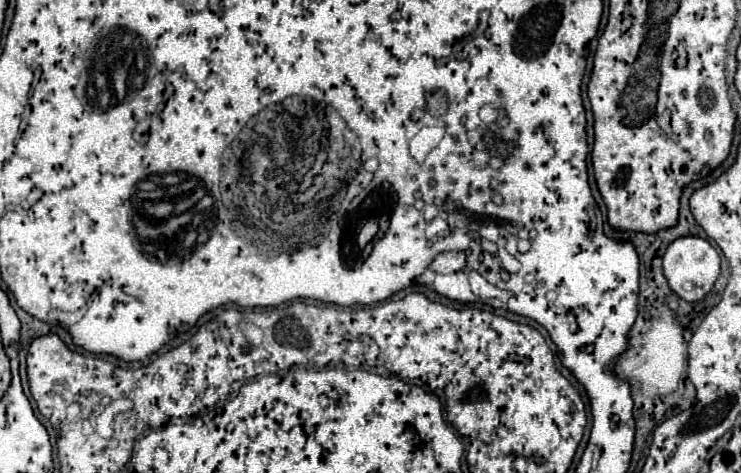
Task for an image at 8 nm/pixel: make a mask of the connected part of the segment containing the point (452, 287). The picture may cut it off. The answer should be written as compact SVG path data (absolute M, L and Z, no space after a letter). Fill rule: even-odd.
M465 272L453 274L437 274L433 282L433 290L449 300L469 304L469 286L465 286Z

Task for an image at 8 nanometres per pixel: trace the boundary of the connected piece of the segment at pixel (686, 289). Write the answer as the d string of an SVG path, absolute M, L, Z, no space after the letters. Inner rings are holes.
M685 236L669 244L663 254L663 272L671 290L687 302L701 300L715 284L721 272L720 256L713 246L703 238Z

